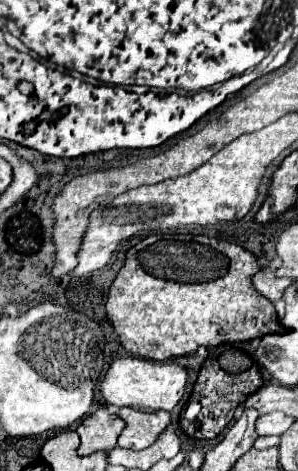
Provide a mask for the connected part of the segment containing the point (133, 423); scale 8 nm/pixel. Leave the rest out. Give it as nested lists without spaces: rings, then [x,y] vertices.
[[[119,408],[117,416],[125,422],[119,436],[119,446],[141,450],[157,440],[169,424],[169,412],[139,412],[133,408]]]

